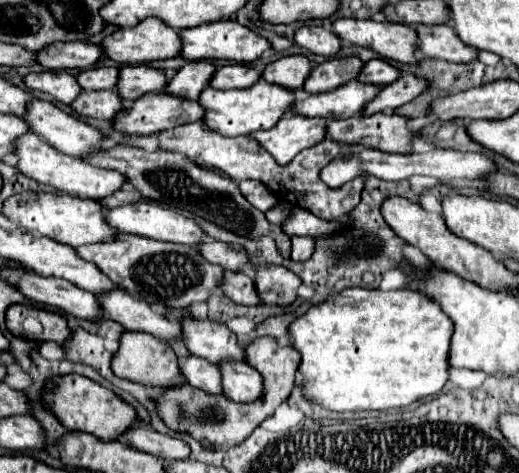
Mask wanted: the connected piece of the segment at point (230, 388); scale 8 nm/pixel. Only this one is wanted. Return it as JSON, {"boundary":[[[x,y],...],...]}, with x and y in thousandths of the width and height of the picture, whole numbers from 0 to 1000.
{"boundary":[[[437,761],[437,770],[422,770],[430,795],[430,833],[453,850],[491,850],[507,833],[507,799],[480,770],[461,770],[461,761]]]}

